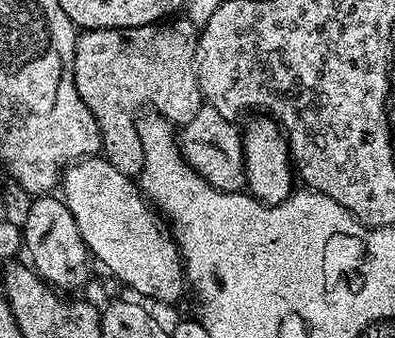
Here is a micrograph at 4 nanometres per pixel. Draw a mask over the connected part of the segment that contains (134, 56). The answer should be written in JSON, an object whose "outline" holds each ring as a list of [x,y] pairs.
{"outline":[[[180,19],[137,28],[89,28],[77,35],[74,50],[74,86],[78,86],[82,102],[86,102],[90,114],[94,114],[94,122],[98,122],[104,159],[121,174],[133,178],[140,175],[144,151],[136,133],[136,121],[138,113],[144,109],[139,108],[149,104],[152,107],[149,109],[166,117],[173,125],[183,126],[194,118],[202,105],[200,87],[196,81],[198,28],[190,21]]]}

